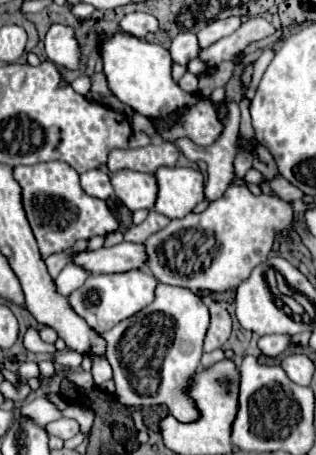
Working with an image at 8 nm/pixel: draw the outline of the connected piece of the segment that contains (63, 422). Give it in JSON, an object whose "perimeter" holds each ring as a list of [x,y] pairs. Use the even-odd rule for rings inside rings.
{"perimeter":[[[62,417],[60,421],[52,421],[46,425],[46,431],[50,435],[56,435],[60,439],[72,439],[76,433],[80,433],[80,425],[76,419],[68,419],[68,417]]]}

